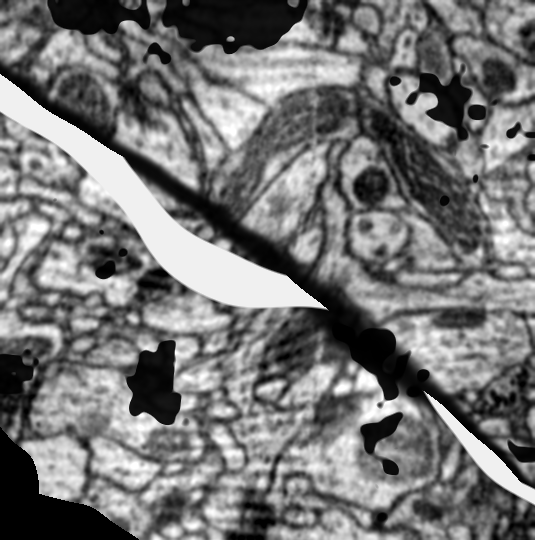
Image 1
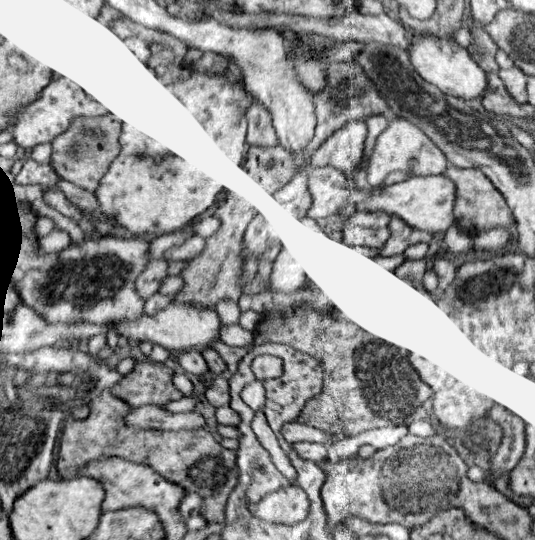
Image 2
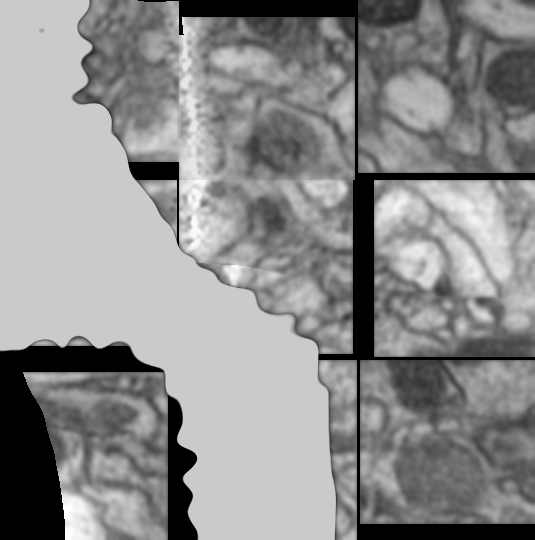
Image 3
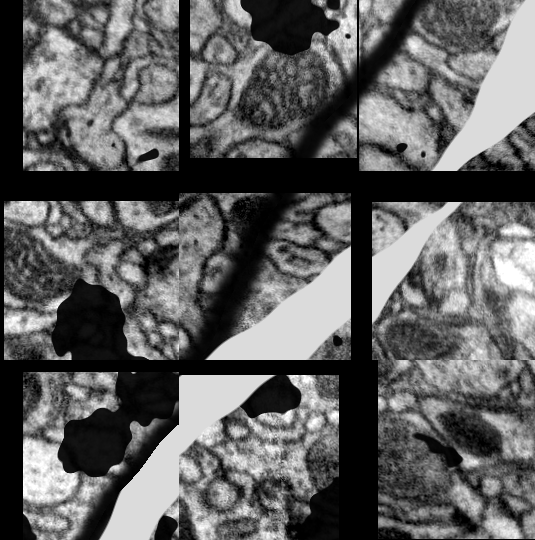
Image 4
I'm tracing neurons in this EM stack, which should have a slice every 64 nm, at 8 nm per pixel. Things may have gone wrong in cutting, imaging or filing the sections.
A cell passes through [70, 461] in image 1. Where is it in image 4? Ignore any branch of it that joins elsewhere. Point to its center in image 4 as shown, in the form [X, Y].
[30, 471]

